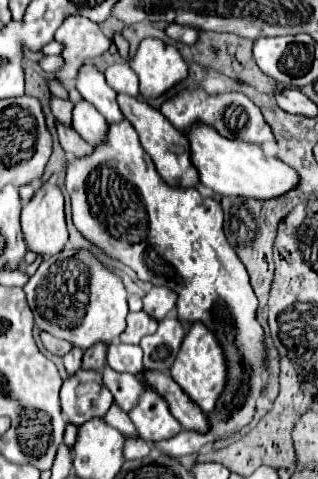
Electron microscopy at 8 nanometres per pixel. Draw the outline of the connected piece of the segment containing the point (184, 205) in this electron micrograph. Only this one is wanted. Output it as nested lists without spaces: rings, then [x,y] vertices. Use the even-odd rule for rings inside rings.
[[[123,120],[119,124],[109,126],[107,144],[97,146],[91,156],[71,160],[67,164],[67,180],[65,188],[71,196],[73,206],[73,224],[77,230],[89,238],[93,244],[103,248],[109,256],[121,260],[129,268],[135,270],[139,280],[149,280],[155,286],[167,286],[177,292],[177,312],[179,320],[197,322],[201,320],[209,330],[215,332],[223,350],[227,352],[227,366],[229,366],[229,380],[223,396],[217,402],[217,408],[209,412],[209,432],[199,434],[191,430],[181,430],[177,436],[161,442],[153,442],[151,448],[159,450],[165,456],[185,456],[197,454],[199,448],[207,442],[233,434],[237,428],[251,422],[255,412],[255,400],[263,388],[263,372],[265,372],[265,346],[263,346],[263,328],[255,320],[257,298],[249,284],[249,276],[241,260],[237,258],[235,250],[227,244],[223,232],[223,210],[219,202],[213,198],[201,196],[195,188],[173,188],[161,180],[155,170],[153,160],[143,150],[135,128]]]

